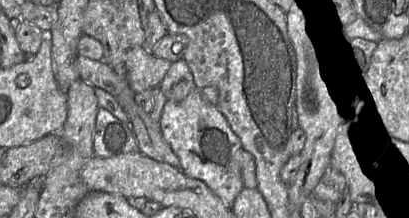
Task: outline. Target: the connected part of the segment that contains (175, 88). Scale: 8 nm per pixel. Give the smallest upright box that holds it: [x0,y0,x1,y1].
[160,59,196,102]

